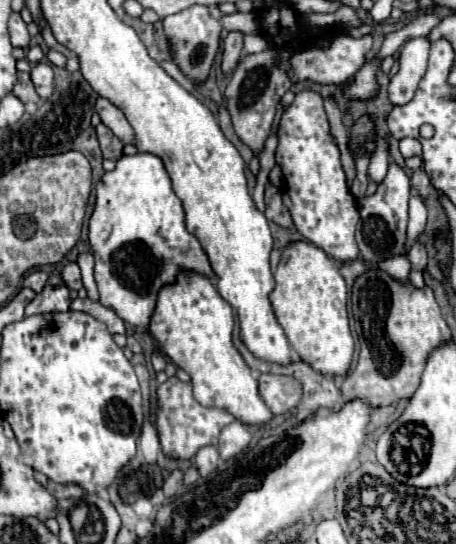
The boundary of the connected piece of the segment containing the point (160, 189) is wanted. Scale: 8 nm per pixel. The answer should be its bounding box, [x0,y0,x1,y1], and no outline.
[88,154,216,330]

